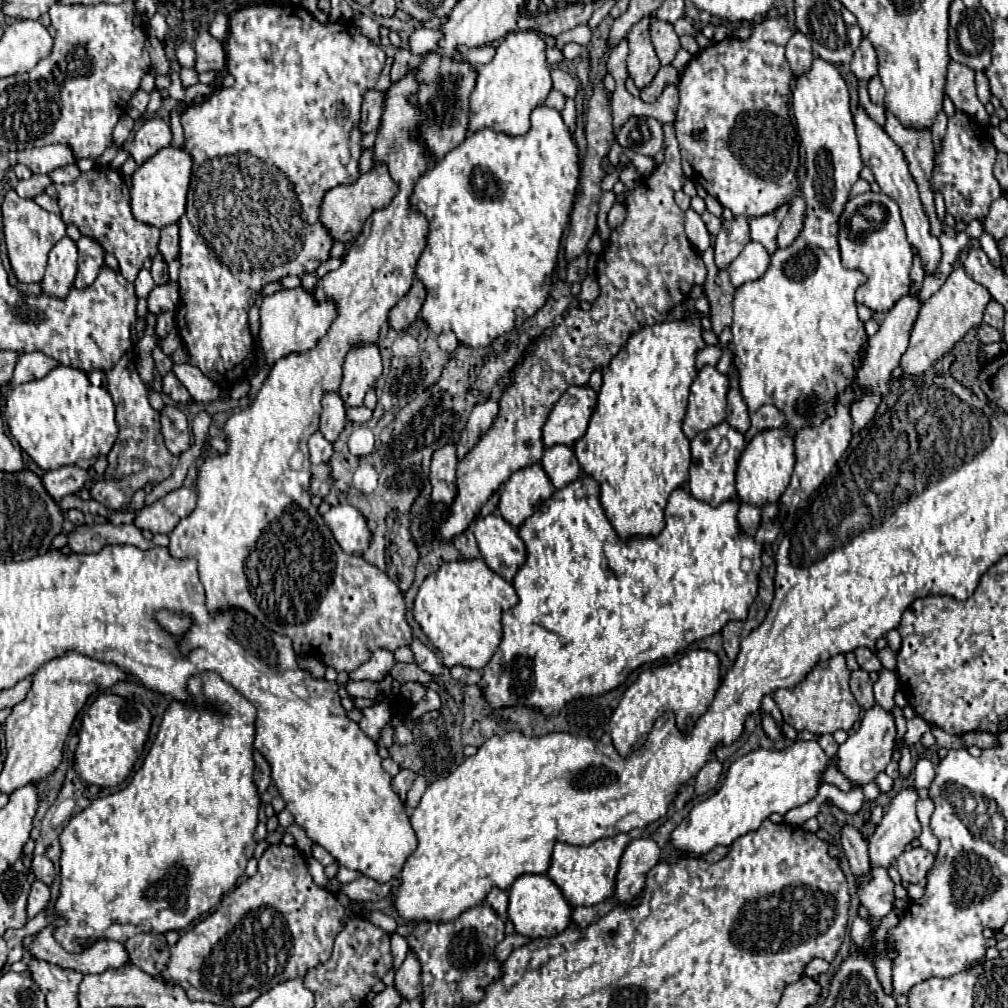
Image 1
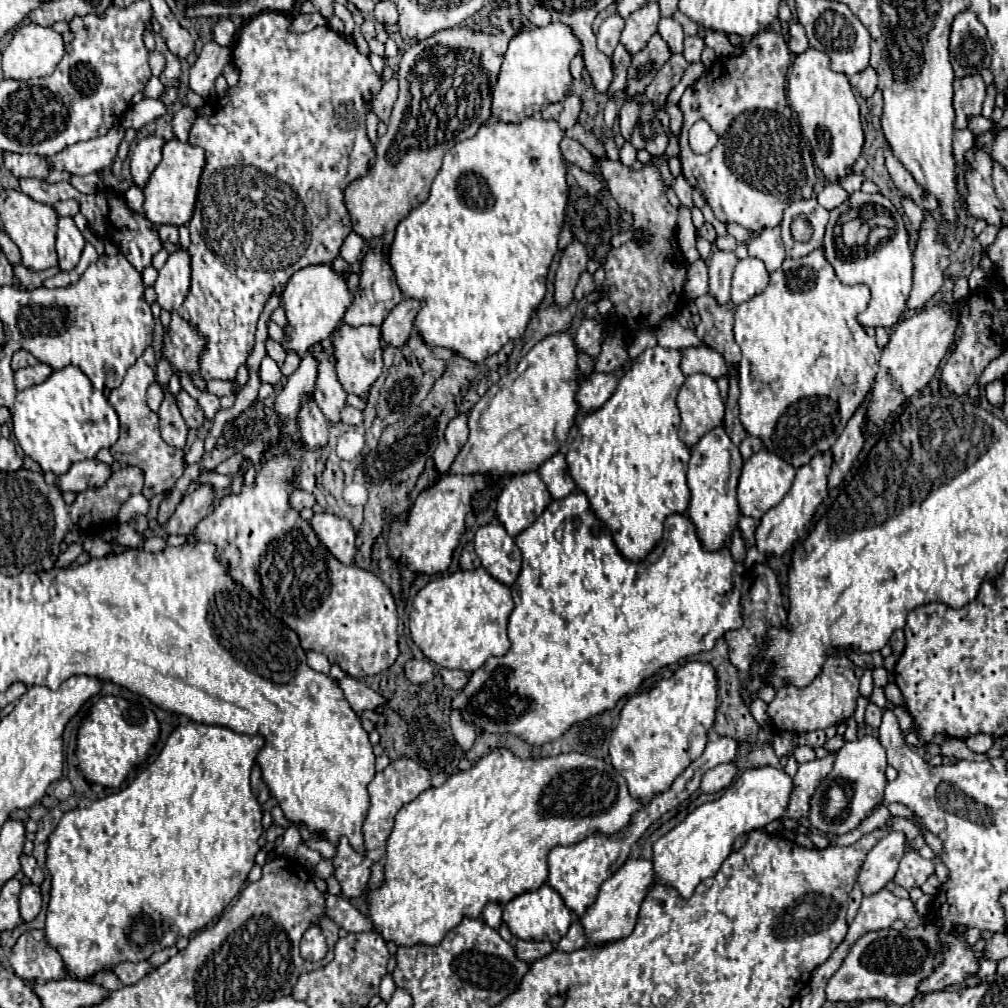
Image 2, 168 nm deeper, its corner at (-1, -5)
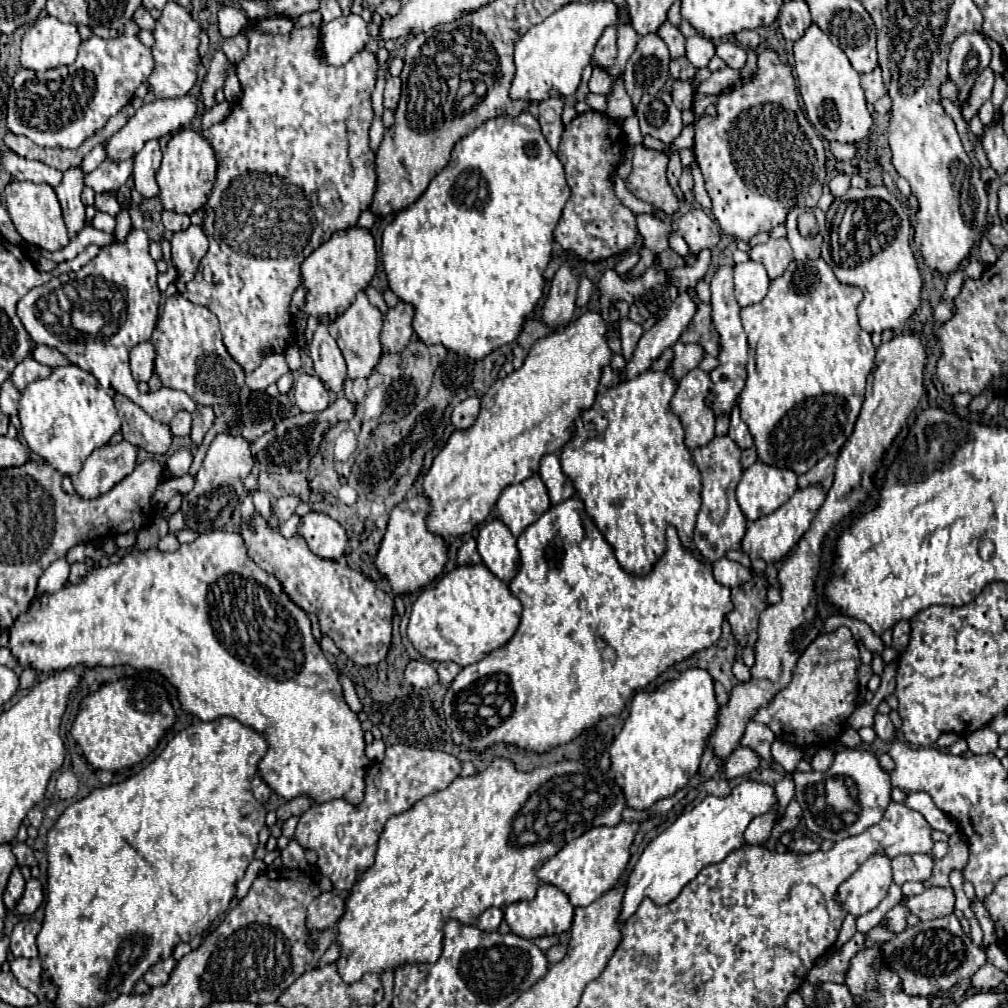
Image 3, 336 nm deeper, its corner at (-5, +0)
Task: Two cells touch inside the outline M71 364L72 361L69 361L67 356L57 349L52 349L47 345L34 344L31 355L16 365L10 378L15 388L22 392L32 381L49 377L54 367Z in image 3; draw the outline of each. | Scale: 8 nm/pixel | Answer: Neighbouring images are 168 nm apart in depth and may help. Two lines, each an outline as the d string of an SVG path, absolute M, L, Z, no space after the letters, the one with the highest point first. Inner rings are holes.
M34 344L33 352L30 356L35 358L35 361L42 363L42 365L51 367L51 369L72 364L72 361L69 361L66 355L63 355L63 353L60 353L57 349L52 349L47 345Z
M29 356L16 365L10 378L15 388L17 388L19 392L22 392L32 381L49 377L51 371L51 367L42 365L42 363L35 361L35 358Z

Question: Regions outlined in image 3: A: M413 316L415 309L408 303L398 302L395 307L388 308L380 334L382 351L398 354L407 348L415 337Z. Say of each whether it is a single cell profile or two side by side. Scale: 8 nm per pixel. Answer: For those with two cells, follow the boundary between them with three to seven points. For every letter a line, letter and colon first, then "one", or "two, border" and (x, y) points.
A: one

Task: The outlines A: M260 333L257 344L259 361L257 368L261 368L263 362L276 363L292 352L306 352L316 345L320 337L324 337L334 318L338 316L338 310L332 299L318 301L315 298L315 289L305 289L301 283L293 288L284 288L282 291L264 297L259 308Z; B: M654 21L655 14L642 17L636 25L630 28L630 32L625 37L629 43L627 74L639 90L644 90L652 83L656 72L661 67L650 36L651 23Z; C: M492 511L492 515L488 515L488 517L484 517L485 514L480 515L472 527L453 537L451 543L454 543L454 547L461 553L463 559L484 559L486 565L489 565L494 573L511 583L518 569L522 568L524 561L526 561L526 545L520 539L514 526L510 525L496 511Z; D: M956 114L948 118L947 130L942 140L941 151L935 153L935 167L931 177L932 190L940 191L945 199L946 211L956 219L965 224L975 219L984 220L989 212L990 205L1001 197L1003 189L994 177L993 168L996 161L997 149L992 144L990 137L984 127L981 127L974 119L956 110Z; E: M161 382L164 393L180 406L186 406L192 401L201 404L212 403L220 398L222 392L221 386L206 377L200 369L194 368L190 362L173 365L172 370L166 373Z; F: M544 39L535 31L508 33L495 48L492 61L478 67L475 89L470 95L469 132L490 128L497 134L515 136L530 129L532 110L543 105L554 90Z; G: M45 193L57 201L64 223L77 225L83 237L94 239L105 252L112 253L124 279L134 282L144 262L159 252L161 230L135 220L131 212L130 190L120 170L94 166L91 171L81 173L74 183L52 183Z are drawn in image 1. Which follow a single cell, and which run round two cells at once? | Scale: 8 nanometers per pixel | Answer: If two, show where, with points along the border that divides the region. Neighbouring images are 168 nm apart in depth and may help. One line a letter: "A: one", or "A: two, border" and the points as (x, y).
A: one
B: one
C: two, border (472, 527), (472, 534), (481, 557)
D: one
E: two, border (171, 370), (189, 392), (192, 400)
F: one
G: one

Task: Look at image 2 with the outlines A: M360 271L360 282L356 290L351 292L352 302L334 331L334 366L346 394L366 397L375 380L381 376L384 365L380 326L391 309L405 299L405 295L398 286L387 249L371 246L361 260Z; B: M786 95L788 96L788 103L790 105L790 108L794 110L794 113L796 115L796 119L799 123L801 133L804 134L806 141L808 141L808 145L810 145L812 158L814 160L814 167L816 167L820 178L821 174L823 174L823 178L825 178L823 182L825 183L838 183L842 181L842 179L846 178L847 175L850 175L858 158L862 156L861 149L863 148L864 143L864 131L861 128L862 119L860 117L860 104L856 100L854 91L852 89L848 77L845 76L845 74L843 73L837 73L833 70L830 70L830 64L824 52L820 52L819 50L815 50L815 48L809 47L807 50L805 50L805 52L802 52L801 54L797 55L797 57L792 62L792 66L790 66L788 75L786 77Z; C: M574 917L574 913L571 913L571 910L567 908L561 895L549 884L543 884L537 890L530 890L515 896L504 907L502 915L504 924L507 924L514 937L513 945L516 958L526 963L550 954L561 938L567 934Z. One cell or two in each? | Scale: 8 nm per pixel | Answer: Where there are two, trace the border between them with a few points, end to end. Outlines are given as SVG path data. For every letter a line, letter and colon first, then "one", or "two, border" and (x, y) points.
A: two, border (340, 325), (345, 324), (356, 327), (363, 324), (372, 324), (379, 327)
B: one
C: two, border (514, 940), (516, 938), (545, 940), (554, 946)

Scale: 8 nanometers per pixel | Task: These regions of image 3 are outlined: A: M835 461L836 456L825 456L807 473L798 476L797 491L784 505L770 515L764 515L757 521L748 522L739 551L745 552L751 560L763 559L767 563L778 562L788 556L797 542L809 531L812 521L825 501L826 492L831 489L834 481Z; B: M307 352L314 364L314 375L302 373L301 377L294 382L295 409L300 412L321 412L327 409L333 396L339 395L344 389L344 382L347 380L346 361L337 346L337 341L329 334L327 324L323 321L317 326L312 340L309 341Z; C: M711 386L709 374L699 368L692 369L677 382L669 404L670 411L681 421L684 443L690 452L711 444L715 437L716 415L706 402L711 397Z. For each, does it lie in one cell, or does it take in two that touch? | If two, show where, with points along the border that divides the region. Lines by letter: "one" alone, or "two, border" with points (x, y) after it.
A: two, border (797, 488), (804, 488), (818, 483), (825, 492)
B: two, border (315, 373), (324, 384), (333, 395)
C: one

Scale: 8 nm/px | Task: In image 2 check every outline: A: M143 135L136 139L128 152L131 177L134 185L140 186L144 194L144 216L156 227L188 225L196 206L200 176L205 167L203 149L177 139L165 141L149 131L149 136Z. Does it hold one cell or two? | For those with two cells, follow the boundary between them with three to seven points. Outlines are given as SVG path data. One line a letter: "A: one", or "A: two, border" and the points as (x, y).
A: two, border (166, 143), (162, 146), (160, 160), (146, 179), (142, 188)

